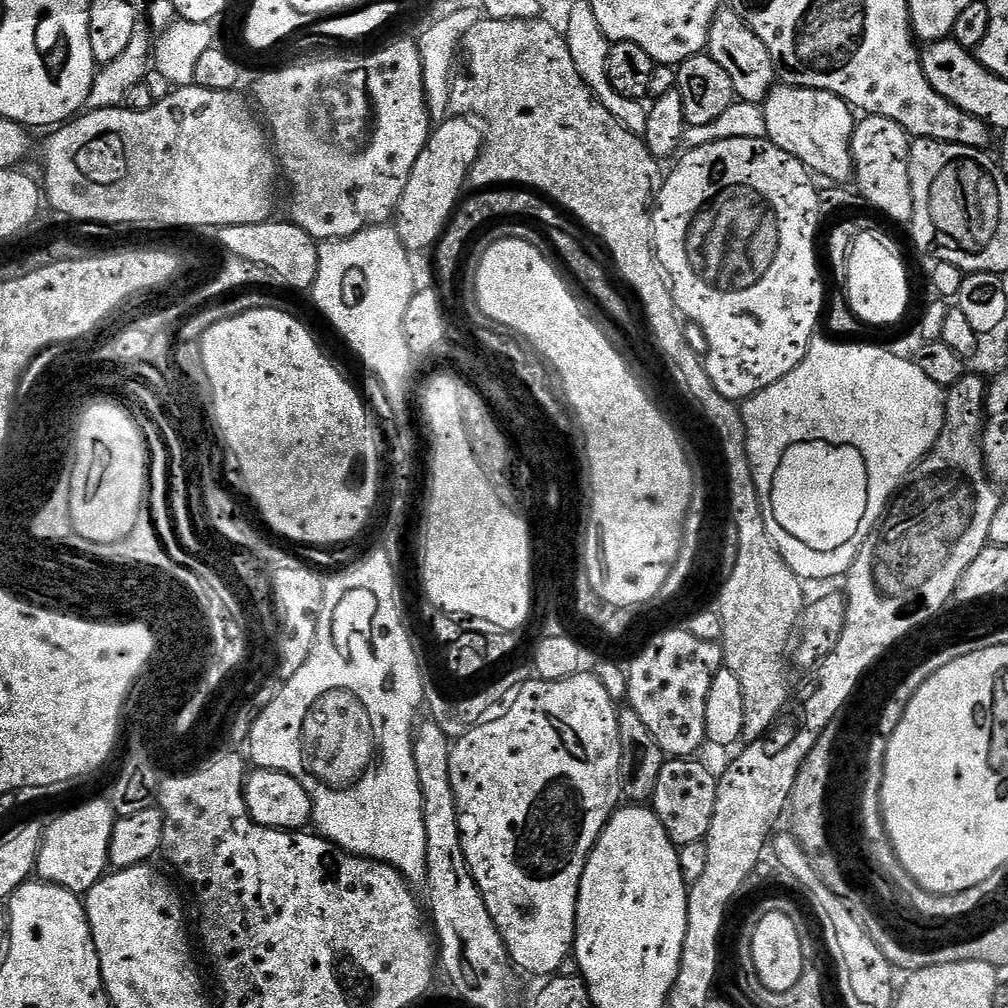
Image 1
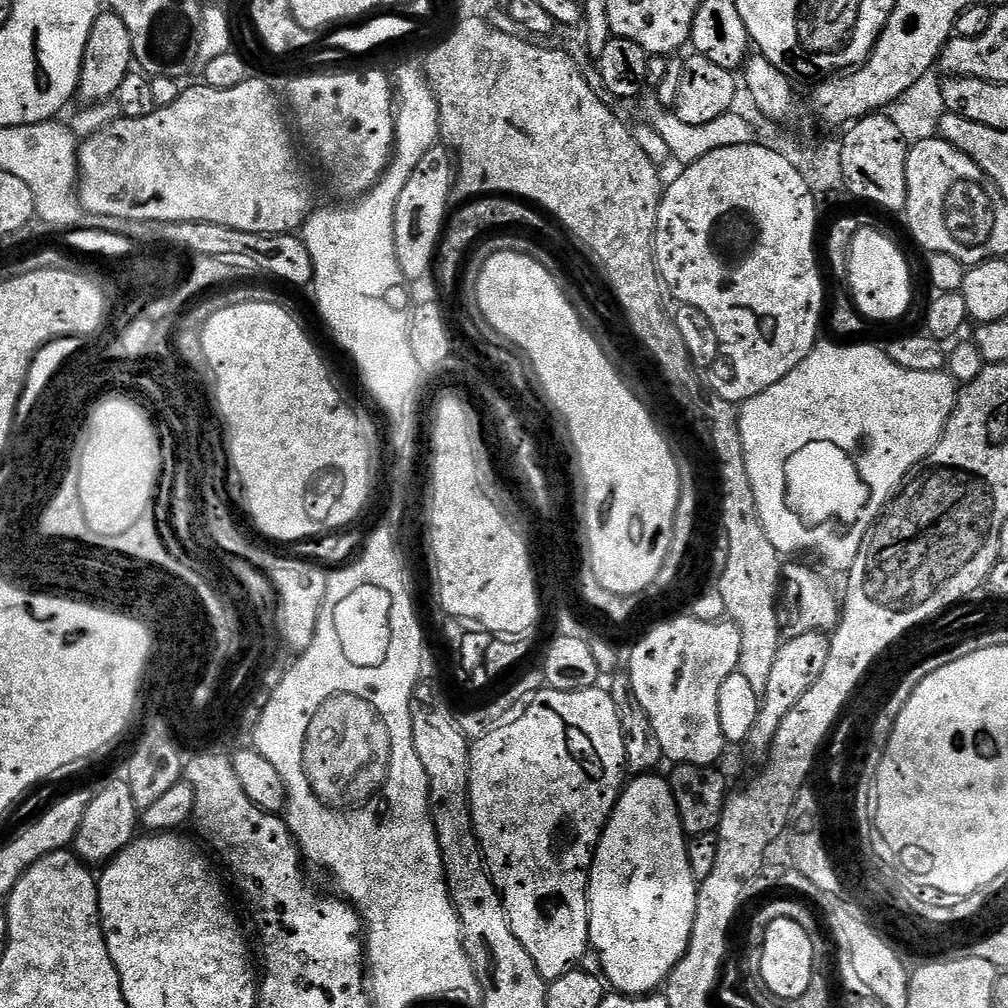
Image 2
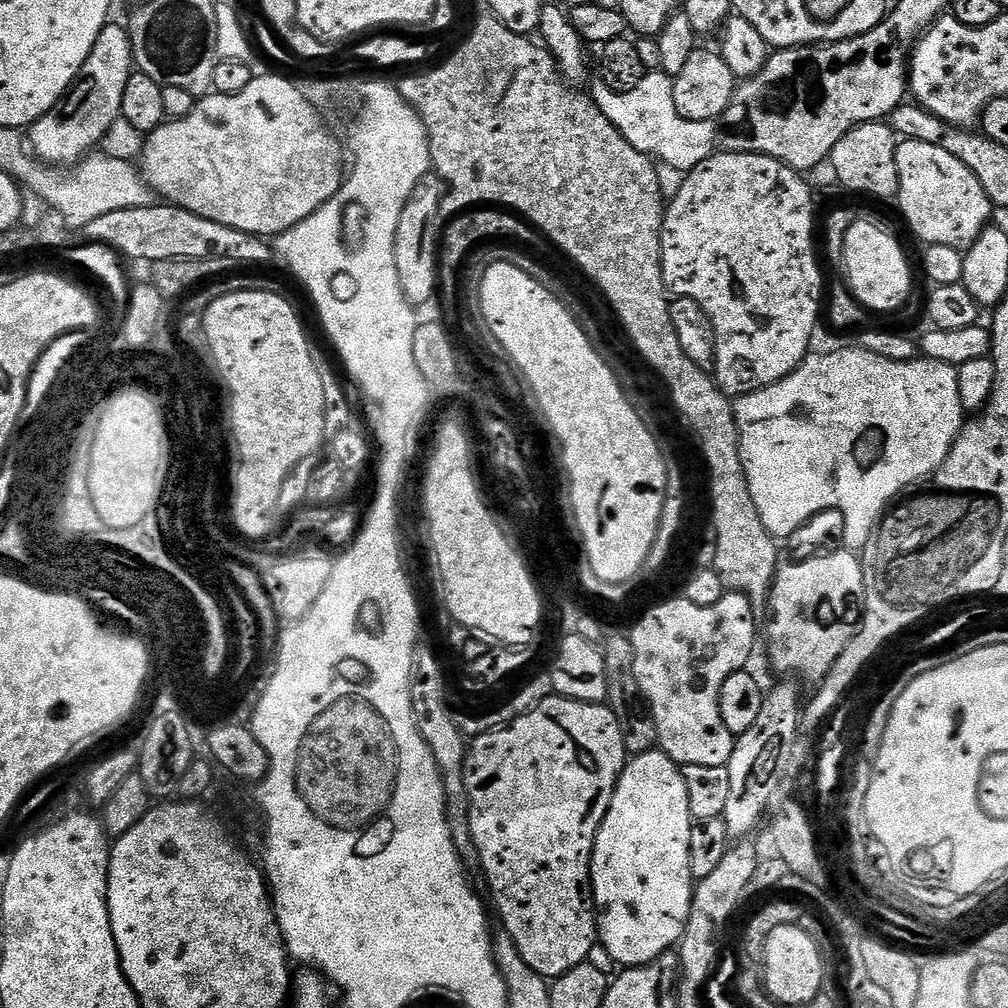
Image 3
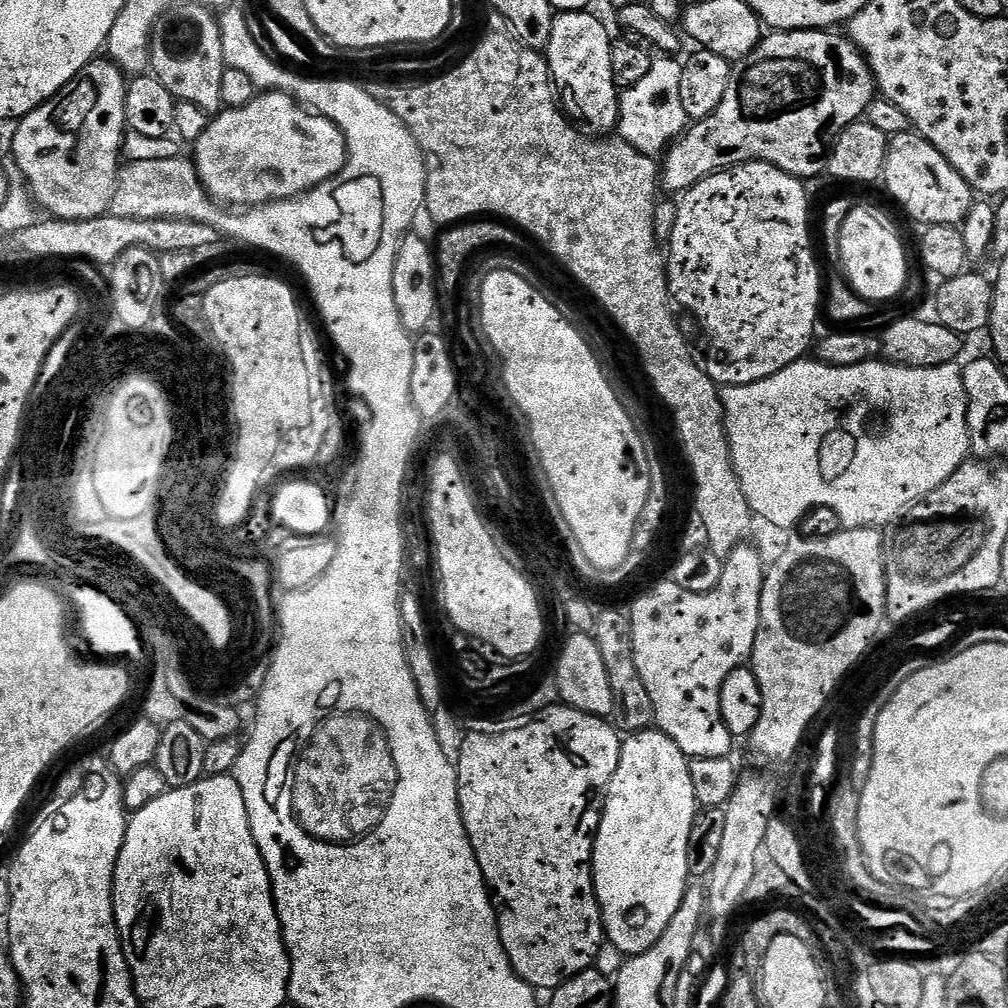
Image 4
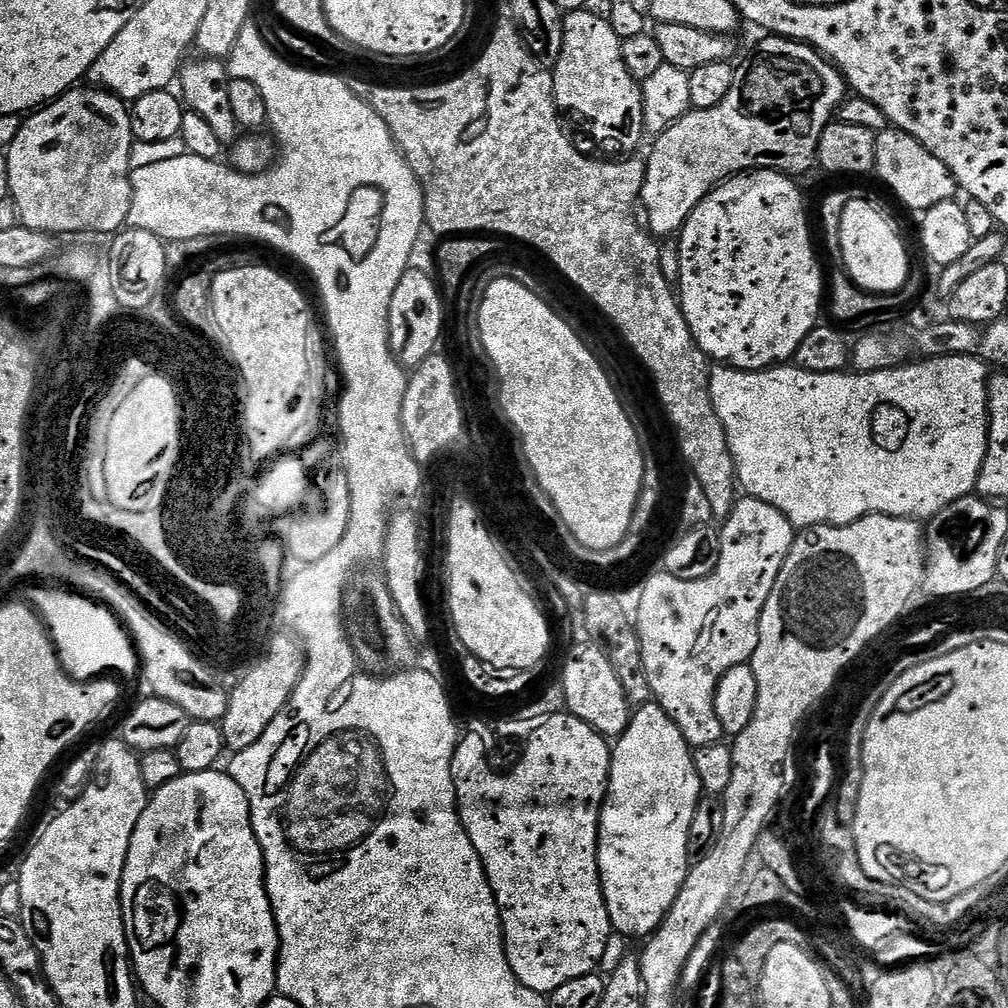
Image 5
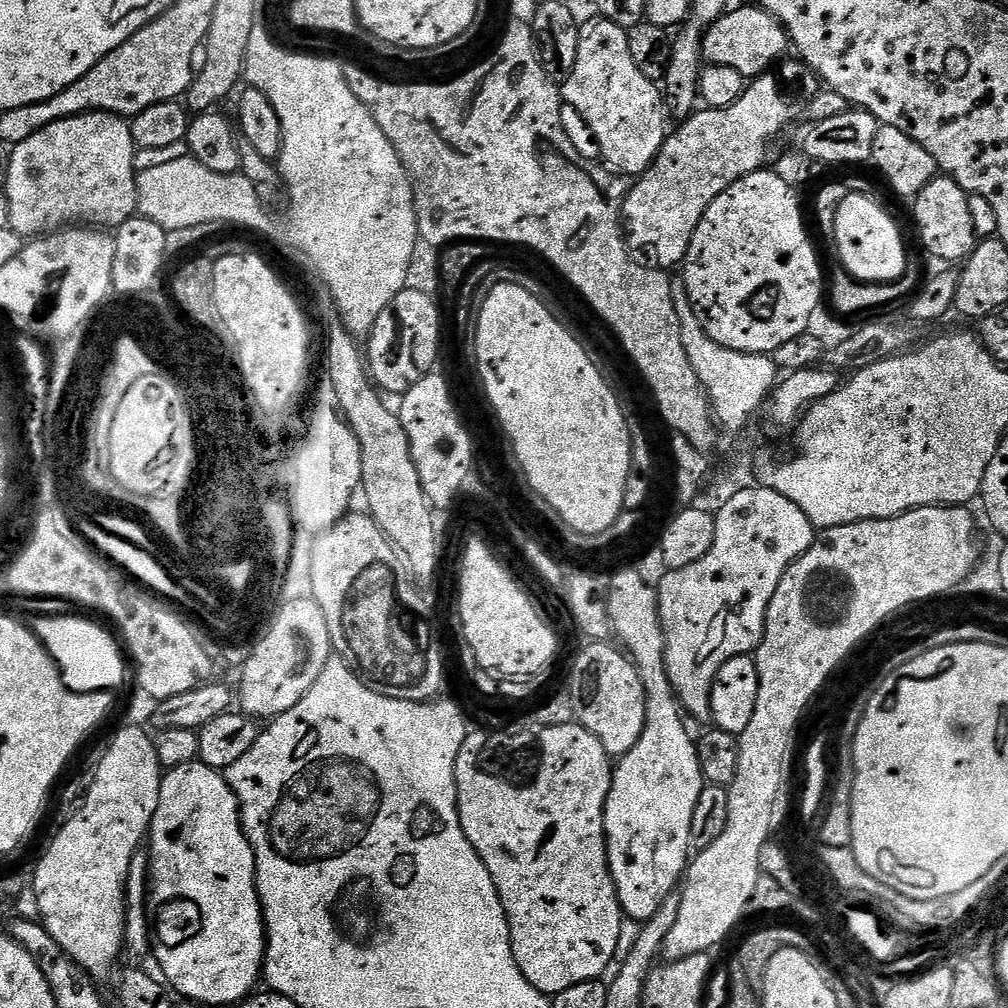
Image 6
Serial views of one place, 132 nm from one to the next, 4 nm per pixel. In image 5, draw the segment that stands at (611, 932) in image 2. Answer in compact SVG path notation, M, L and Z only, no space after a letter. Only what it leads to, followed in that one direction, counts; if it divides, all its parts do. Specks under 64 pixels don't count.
M655 702L641 704L633 711L628 728L612 748L608 797L600 812L600 841L596 857L612 930L621 937L651 936L666 918L670 906L674 906L674 898L678 898L688 877L690 822L694 822L694 810L702 799L692 754L693 749L688 747L686 738L682 738L682 730L674 726L674 718L670 718L670 714Z

